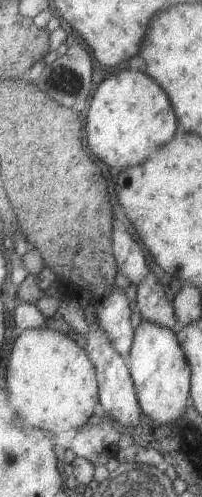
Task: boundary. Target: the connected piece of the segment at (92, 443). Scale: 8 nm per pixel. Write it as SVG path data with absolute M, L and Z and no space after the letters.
M106 418L98 426L81 426L75 434L69 448L76 457L91 462L94 467L105 465L114 457L118 449L118 440L122 429Z

